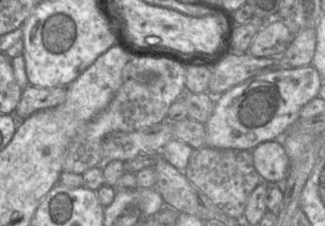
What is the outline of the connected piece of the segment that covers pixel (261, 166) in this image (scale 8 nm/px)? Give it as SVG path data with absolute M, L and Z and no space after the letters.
M281 139L262 142L252 151L255 169L268 184L283 184L290 160Z

